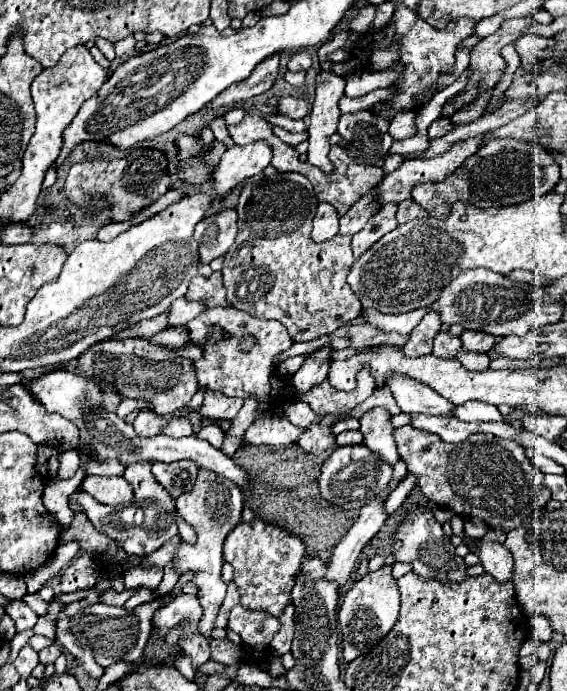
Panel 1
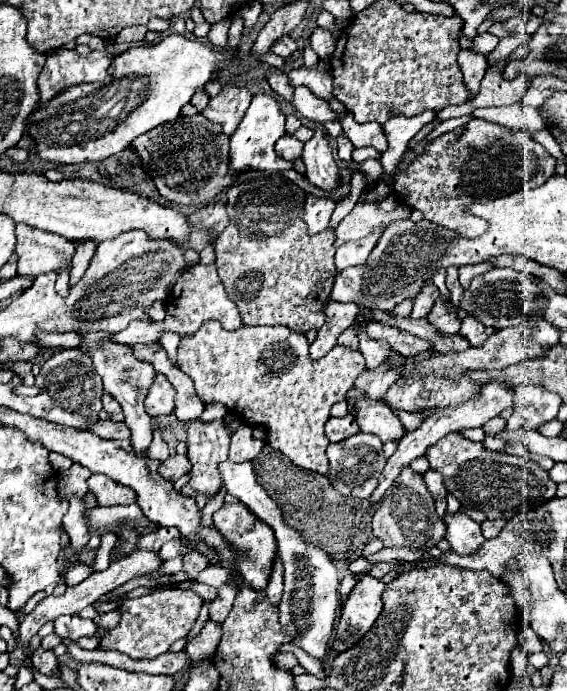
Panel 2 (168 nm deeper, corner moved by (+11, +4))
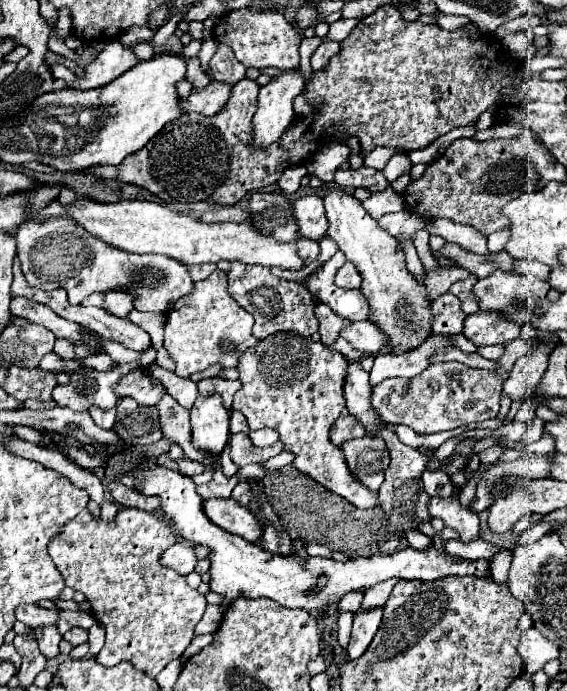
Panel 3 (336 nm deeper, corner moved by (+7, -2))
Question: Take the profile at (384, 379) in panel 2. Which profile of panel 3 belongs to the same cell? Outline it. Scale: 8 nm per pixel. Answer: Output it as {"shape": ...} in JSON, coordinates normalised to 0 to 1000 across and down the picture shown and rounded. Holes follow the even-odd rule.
{"shape":[[[760,483],[735,507],[725,509],[711,509],[711,512],[675,512],[661,518],[658,535],[654,535],[654,559],[693,547],[693,544],[707,544],[707,547],[725,547],[743,541],[760,524],[757,518],[785,501],[795,501],[795,489],[785,483]]]}

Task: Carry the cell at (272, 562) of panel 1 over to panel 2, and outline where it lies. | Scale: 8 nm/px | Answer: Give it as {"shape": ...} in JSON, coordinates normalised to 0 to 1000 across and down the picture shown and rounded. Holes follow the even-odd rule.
{"shape":[[[397,726],[376,744],[376,761],[397,779],[397,784],[418,799],[414,825],[422,828],[425,839],[432,845],[439,845],[450,857],[467,857],[474,836],[478,836],[485,805],[489,805],[489,781],[481,776],[481,767],[474,767],[474,761],[464,753],[457,753],[453,747],[446,747],[446,741],[439,741],[439,735],[432,735],[432,729],[425,729],[425,726],[422,729]]]}

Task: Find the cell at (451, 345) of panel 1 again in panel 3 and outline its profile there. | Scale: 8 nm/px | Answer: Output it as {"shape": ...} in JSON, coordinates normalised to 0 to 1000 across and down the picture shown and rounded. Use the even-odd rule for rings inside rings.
{"shape":[[[795,423],[774,428],[764,437],[764,469],[760,478],[767,483],[813,483],[817,480],[820,454],[813,449],[813,437]]]}

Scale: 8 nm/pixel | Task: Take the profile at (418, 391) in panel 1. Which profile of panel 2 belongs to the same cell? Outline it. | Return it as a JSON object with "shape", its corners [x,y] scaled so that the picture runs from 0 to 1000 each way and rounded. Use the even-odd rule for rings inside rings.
{"shape":[[[644,466],[633,469],[633,509],[644,515],[647,533],[665,533],[679,527],[679,521],[707,521],[711,515],[700,512],[679,492],[654,492],[644,483]]]}

